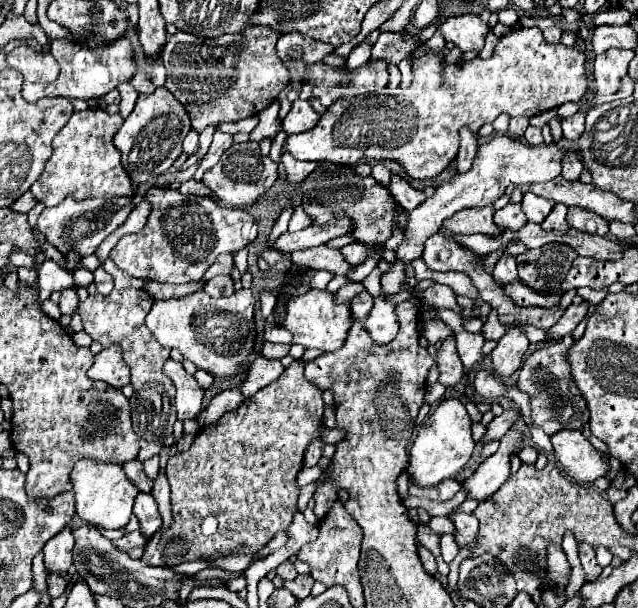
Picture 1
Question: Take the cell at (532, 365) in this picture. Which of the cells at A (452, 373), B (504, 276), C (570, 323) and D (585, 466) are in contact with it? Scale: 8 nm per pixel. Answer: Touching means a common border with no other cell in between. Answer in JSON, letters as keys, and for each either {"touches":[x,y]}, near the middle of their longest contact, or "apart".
{"A":"apart","B":"apart","C":{"touches":[561,338]},"D":{"touches":[567,428]}}

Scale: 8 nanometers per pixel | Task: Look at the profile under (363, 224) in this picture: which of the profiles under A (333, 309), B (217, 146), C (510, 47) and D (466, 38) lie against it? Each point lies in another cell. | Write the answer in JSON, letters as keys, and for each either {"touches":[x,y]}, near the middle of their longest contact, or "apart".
{"A":"apart","B":"apart","C":{"touches":[336,163]},"D":"apart"}

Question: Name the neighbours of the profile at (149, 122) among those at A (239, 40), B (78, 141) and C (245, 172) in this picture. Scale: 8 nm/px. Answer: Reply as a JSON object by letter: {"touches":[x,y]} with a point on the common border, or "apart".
{"A":{"touches":[181,103]},"B":{"touches":[120,153]},"C":"apart"}

